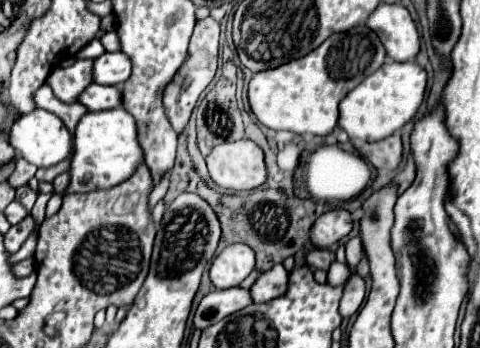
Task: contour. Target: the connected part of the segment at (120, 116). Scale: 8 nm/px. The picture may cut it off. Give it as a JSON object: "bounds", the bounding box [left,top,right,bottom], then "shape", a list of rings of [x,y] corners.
{"bounds":[64,107,142,193],"shape":[[[122,107],[84,113],[74,131],[74,157],[70,163],[70,185],[64,191],[68,193],[88,193],[96,189],[110,189],[126,177],[130,177],[136,165],[142,163],[142,149],[138,149],[136,141],[136,125],[130,113],[124,113]]]}

